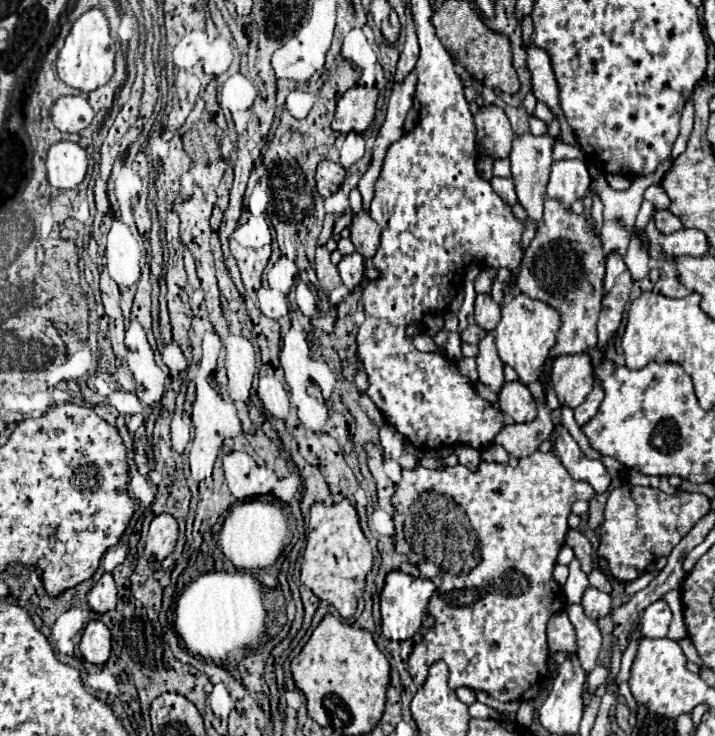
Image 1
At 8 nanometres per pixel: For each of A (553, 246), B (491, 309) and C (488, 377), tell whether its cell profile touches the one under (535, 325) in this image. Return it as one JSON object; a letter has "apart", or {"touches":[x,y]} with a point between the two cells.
{"A":{"touches":[551,307]},"B":{"touches":[499,318]},"C":{"touches":[496,349]}}

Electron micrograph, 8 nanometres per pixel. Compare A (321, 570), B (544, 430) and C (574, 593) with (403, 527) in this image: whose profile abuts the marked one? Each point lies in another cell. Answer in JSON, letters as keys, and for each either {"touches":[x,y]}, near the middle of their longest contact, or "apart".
{"A":"apart","B":{"touches":[529,454]},"C":{"touches":[563,595]}}

